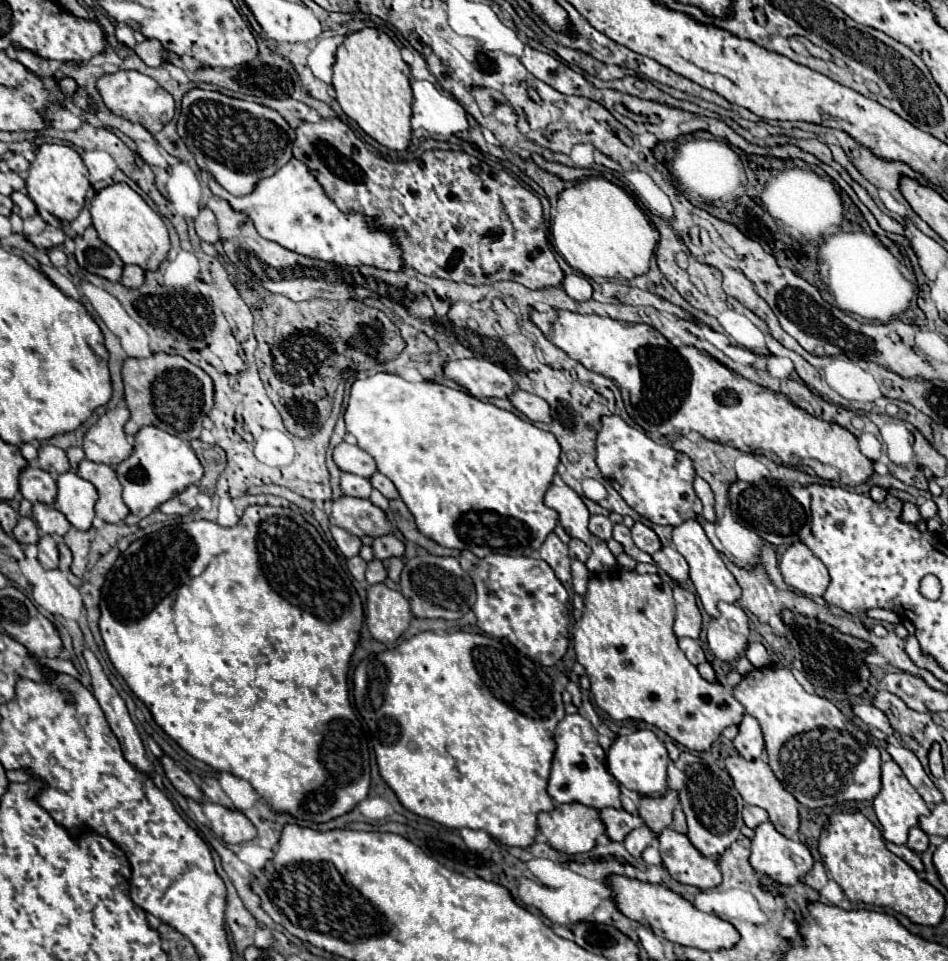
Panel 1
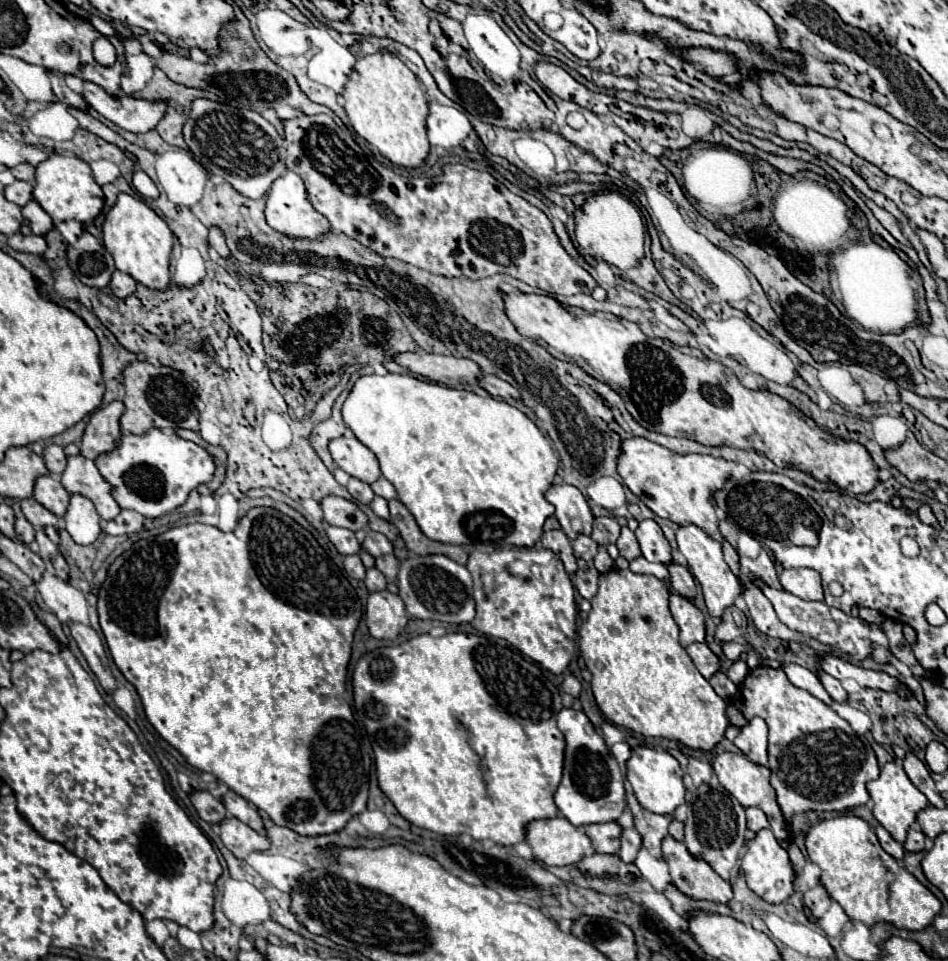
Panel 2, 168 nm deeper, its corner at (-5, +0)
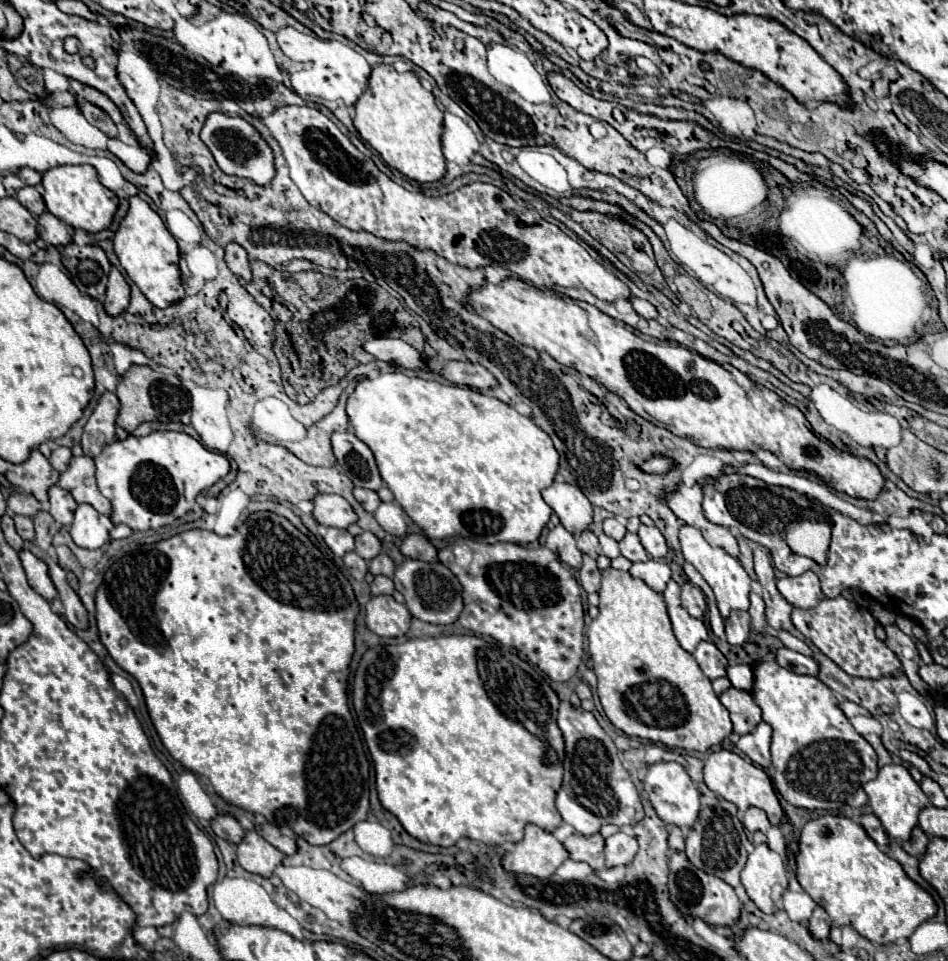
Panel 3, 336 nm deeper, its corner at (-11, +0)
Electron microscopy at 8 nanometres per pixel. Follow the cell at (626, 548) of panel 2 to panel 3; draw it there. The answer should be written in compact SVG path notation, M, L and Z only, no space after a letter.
M626 532L624 540L620 542L620 552L630 562L646 562L648 560L648 554L646 554L646 550L640 544L638 534L632 534L632 532Z

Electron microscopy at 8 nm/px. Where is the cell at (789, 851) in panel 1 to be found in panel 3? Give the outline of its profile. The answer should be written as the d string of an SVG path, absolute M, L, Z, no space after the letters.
M758 844L742 870L742 884L754 904L766 912L782 910L782 894L788 888L786 868L782 856L776 854L768 844Z

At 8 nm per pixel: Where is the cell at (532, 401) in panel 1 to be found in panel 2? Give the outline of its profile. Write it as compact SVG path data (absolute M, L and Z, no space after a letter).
M482 372L480 378L478 378L478 386L484 388L484 390L486 390L490 396L494 396L494 398L504 398L504 400L508 400L508 398L518 398L516 388L510 386L510 384L506 384L504 380L496 378L494 374Z

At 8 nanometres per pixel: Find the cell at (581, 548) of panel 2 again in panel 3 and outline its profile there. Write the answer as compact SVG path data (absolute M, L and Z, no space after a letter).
M582 532L582 536L576 539L577 548L580 548L584 554L588 554L590 558L598 558L602 554L600 542L592 532Z

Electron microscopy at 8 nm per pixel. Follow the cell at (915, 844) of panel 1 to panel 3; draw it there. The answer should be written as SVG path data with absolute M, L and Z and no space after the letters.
M916 826L916 828L912 830L910 840L908 840L908 842L904 842L904 846L902 846L902 848L904 848L910 856L920 858L920 856L926 852L926 846L928 846L928 836L924 834L924 830L922 830L920 826Z

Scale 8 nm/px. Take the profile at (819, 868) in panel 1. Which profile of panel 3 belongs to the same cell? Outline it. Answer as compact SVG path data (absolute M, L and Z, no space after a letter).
M816 906L816 908L814 908L814 914L812 914L810 922L808 922L810 932L812 932L816 938L826 940L826 938L828 938L828 932L830 932L830 926L832 926L832 920L830 920L828 912L824 912L824 908Z

